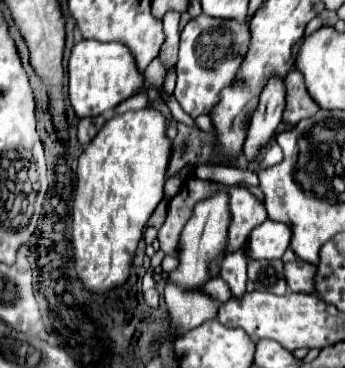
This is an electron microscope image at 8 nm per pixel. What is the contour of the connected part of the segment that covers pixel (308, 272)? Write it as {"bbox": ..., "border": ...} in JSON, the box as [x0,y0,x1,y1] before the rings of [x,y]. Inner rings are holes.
{"bbox":[285,261,317,293],"border":[[[291,261],[285,263],[285,277],[287,285],[293,293],[313,293],[315,291],[315,273],[317,265],[311,265],[307,261]]]}

